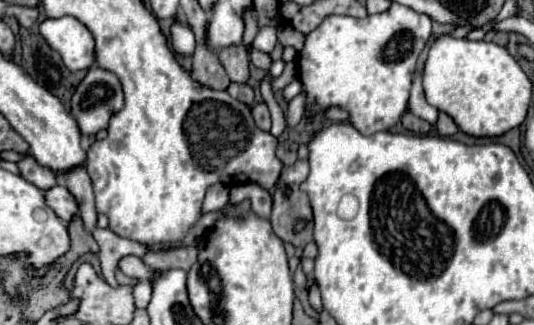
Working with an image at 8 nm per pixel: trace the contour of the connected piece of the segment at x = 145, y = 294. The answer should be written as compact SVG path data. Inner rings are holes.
M140 280L134 286L134 304L138 308L146 308L150 302L150 294L152 294L152 284L148 280Z

